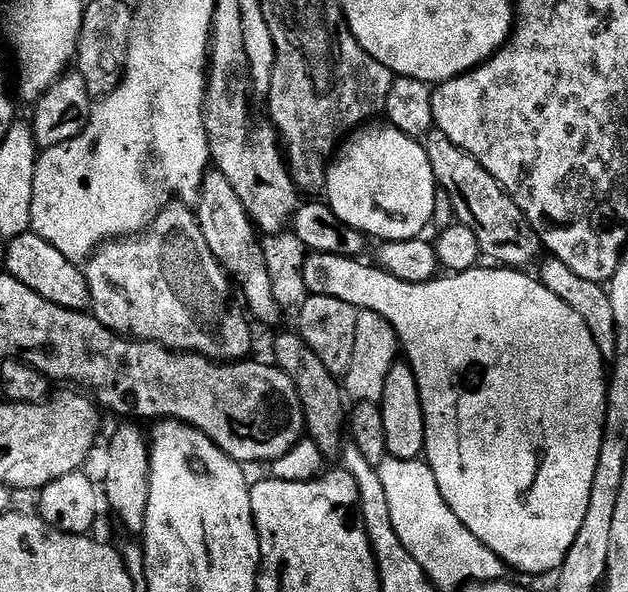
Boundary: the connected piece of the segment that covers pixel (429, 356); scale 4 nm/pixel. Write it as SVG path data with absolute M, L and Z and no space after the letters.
M312 253L305 256L304 282L306 283L309 294L314 297L342 299L342 303L350 303L358 311L374 311L378 315L382 315L382 319L386 319L390 323L390 327L394 327L399 348L402 350L403 356L404 353L408 356L405 357L406 363L414 371L414 379L418 383L418 395L422 403L422 415L424 416L424 426L426 427L423 456L426 458L428 466L434 471L434 479L438 479L438 491L442 491L442 499L446 499L450 511L454 511L454 515L458 515L458 519L464 524L466 531L470 531L470 535L474 535L474 539L478 539L483 545L490 547L490 551L494 551L494 555L499 561L503 561L509 570L517 569L520 573L555 574L562 562L566 559L570 547L574 545L574 539L578 537L578 531L582 529L582 522L586 519L586 510L590 507L590 487L594 487L594 471L598 467L598 451L602 451L602 439L604 438L606 399L608 398L606 359L598 351L598 343L594 343L594 335L590 335L590 327L586 327L586 323L582 323L582 315L578 315L578 311L573 311L571 307L566 307L566 303L562 303L562 299L558 299L558 295L554 295L554 291L547 289L535 276L527 277L524 274L527 272L521 271L516 267L488 267L492 269L475 267L466 270L464 273L440 275L426 283L406 283L402 279L394 279L394 275L384 272L383 269L377 267L375 264L369 263L369 265L363 265L364 263L363 260L355 257L343 257L342 255L334 255L333 253Z

